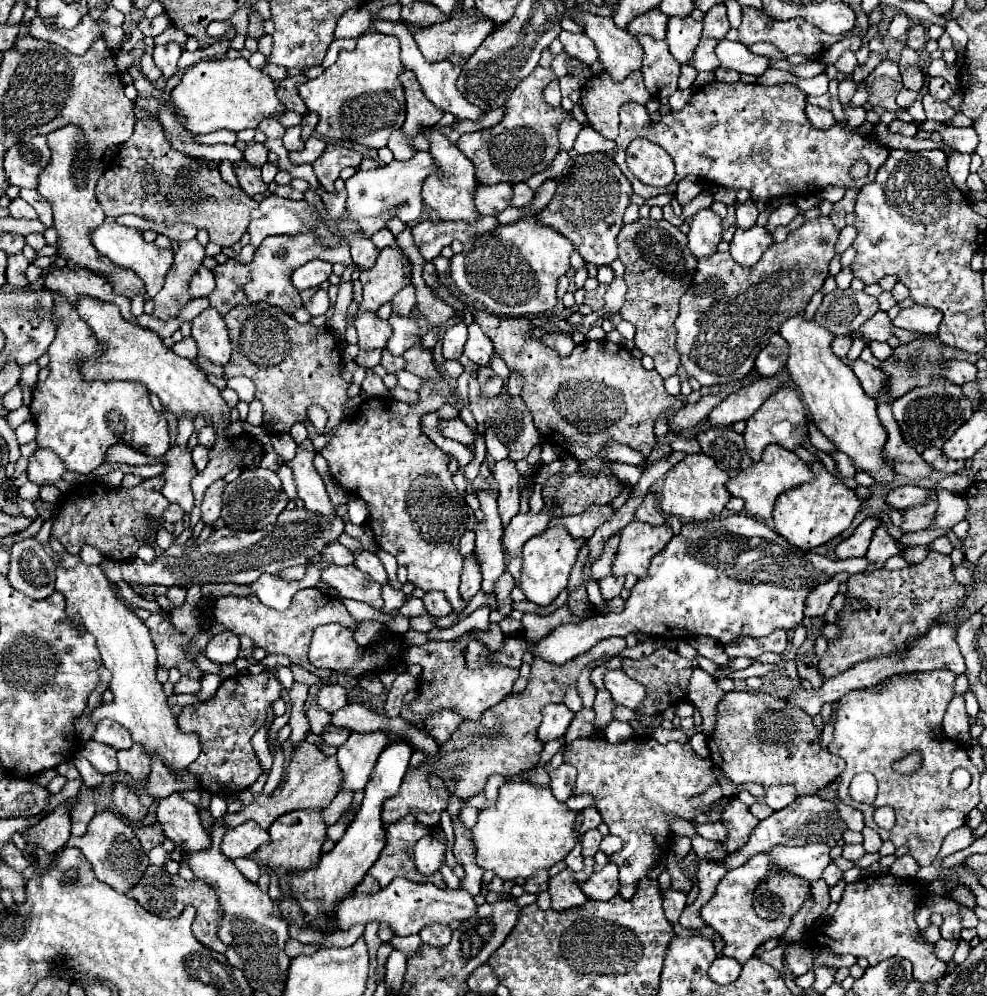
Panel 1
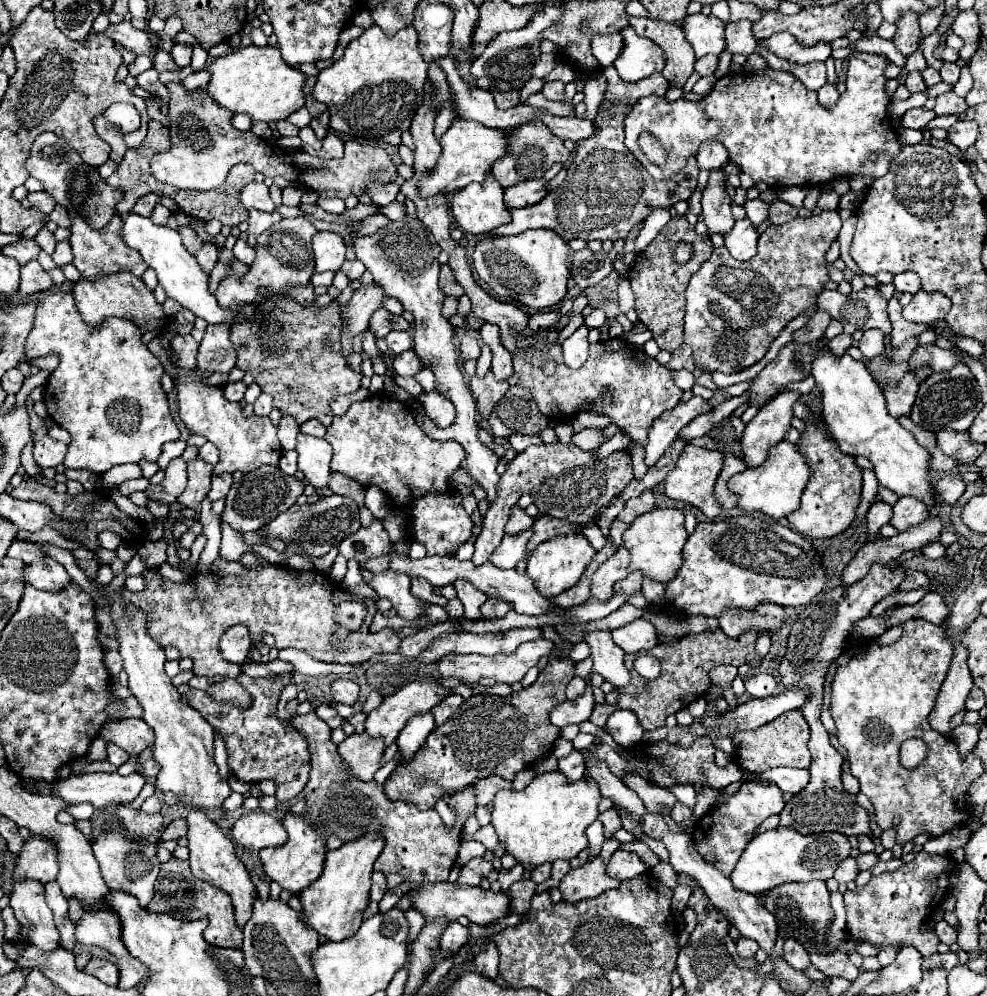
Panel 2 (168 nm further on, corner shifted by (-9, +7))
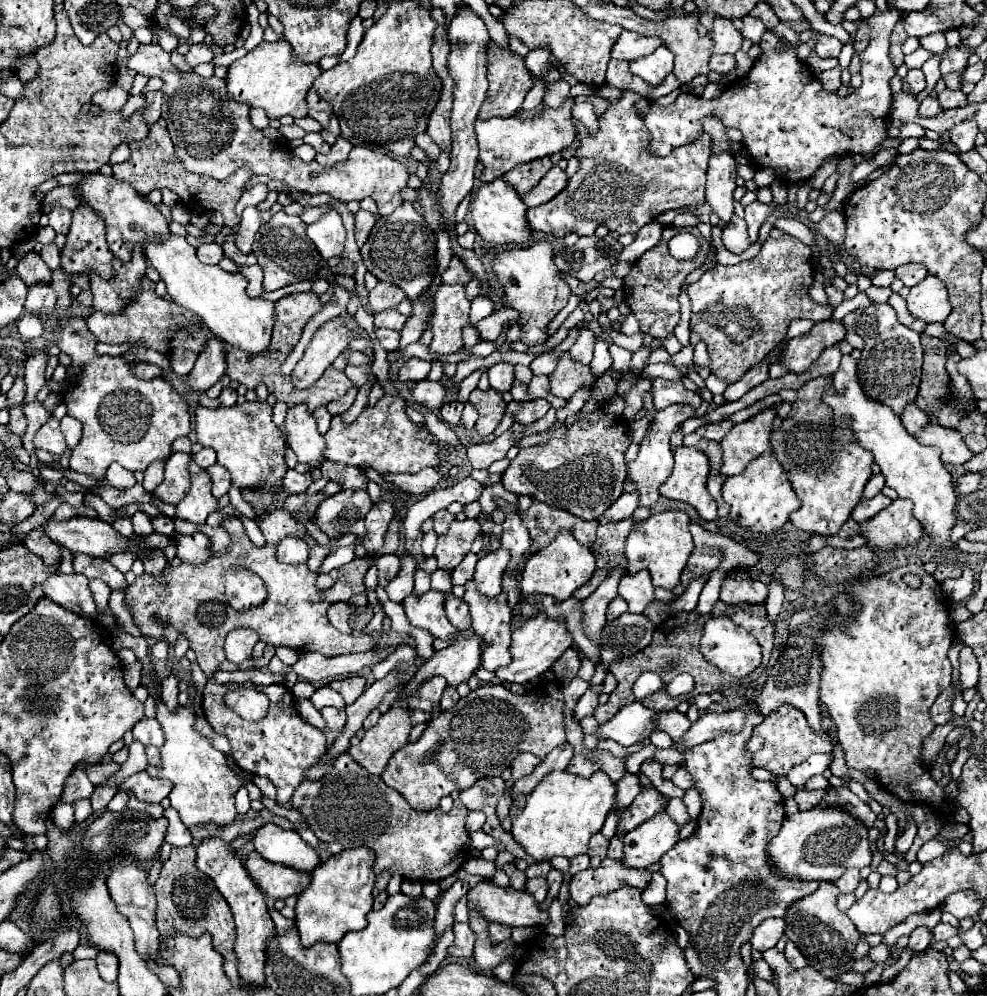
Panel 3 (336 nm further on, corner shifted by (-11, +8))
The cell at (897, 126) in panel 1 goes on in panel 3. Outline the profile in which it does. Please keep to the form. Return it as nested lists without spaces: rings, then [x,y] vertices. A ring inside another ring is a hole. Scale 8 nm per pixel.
[[[930,96],[924,98],[922,104],[920,104],[920,108],[918,108],[918,116],[922,116],[922,118],[932,118],[932,116],[936,116],[938,112],[942,112],[940,104],[938,104],[936,98],[930,98]]]

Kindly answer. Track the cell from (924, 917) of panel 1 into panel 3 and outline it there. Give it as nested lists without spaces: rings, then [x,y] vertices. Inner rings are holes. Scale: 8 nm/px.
[[[938,922],[938,926],[934,928],[934,938],[936,940],[948,940],[952,936],[958,936],[958,928],[952,926],[952,924],[944,924],[944,922]]]

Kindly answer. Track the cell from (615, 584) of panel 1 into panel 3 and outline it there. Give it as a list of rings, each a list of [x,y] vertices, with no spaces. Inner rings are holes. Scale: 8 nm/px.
[[[646,570],[636,574],[626,574],[620,580],[618,594],[628,602],[628,610],[634,614],[642,614],[646,606],[654,600],[654,584]]]

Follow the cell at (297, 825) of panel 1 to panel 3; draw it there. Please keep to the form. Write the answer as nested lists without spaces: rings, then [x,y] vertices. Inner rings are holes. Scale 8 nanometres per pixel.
[[[250,852],[246,860],[246,870],[258,882],[260,890],[270,894],[272,898],[288,898],[294,894],[298,896],[310,886],[312,878],[312,872],[302,872],[284,864],[262,860],[262,856],[254,852]]]

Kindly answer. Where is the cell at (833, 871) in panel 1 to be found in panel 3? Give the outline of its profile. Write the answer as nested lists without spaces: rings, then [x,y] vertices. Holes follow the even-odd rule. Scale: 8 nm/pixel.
[[[848,868],[834,884],[840,888],[840,892],[854,892],[860,884],[860,872],[856,868]]]

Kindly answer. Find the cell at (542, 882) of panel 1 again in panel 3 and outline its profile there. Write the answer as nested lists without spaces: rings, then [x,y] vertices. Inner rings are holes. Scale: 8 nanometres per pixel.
[[[536,862],[536,864],[530,864],[530,866],[528,866],[526,878],[538,878],[538,876],[544,878],[550,870],[552,870],[552,864],[550,864],[550,862]]]

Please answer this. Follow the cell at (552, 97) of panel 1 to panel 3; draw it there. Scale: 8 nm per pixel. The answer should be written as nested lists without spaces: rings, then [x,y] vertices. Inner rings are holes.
[[[540,80],[528,94],[526,94],[526,100],[524,100],[524,104],[522,104],[522,108],[524,110],[528,110],[528,108],[534,108],[534,106],[538,106],[542,100],[544,100],[544,94],[546,94],[546,86],[544,86],[544,82]]]

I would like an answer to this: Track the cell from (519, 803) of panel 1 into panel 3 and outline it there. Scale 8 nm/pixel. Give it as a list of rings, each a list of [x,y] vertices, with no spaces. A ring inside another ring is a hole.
[[[554,770],[526,796],[524,808],[512,804],[512,836],[534,860],[564,856],[574,858],[588,852],[588,840],[600,832],[606,814],[612,810],[616,784],[602,770],[590,778],[578,778],[566,770]]]

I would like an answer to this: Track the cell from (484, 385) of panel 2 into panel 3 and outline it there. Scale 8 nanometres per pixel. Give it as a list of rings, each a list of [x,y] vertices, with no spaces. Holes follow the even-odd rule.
[[[476,388],[470,394],[470,402],[474,404],[474,408],[480,414],[480,418],[476,422],[476,432],[482,438],[492,434],[496,430],[496,426],[500,424],[504,408],[506,408],[506,402],[502,400],[502,396],[494,388],[488,388],[488,390]]]

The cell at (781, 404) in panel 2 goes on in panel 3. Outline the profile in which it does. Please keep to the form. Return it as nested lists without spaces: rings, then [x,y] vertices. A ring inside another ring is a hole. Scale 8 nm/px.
[[[766,408],[760,414],[752,416],[750,420],[736,424],[720,442],[724,464],[722,474],[734,476],[746,470],[746,466],[758,458],[760,454],[768,452],[770,446],[770,434],[772,434],[772,422],[776,418],[776,408]]]

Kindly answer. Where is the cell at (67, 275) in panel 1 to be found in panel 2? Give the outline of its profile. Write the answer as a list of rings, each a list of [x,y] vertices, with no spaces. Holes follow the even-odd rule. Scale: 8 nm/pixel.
[[[116,273],[116,275],[104,275],[96,281],[80,279],[74,283],[74,301],[78,307],[78,313],[90,327],[100,327],[104,319],[108,317],[120,317],[120,319],[130,319],[134,321],[142,333],[154,331],[154,329],[164,329],[170,319],[164,315],[162,305],[156,303],[152,291],[144,285],[144,281],[132,273]]]

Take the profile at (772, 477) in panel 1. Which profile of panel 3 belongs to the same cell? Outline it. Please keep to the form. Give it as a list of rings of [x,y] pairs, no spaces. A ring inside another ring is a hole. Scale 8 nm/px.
[[[772,450],[750,462],[742,474],[728,476],[722,486],[722,498],[730,504],[730,520],[760,534],[768,534],[782,528],[788,516],[800,508],[800,500],[788,480],[788,472],[780,466]]]

